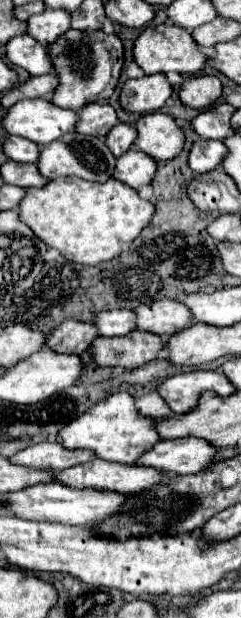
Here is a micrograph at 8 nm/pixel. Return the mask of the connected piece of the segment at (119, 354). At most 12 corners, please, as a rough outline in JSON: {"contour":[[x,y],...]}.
{"contour":[[136,330],[98,338],[98,366],[138,368],[166,348],[158,334]]}

